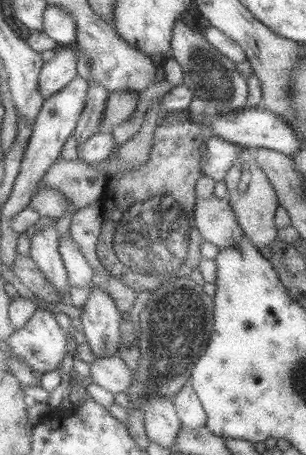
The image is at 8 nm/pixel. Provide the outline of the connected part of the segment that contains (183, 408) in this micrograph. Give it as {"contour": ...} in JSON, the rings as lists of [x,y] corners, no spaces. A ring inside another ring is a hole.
{"contour":[[[191,380],[185,384],[185,387],[173,399],[183,428],[197,431],[197,429],[204,429],[207,426],[207,410],[205,410],[202,401],[199,399]]]}

